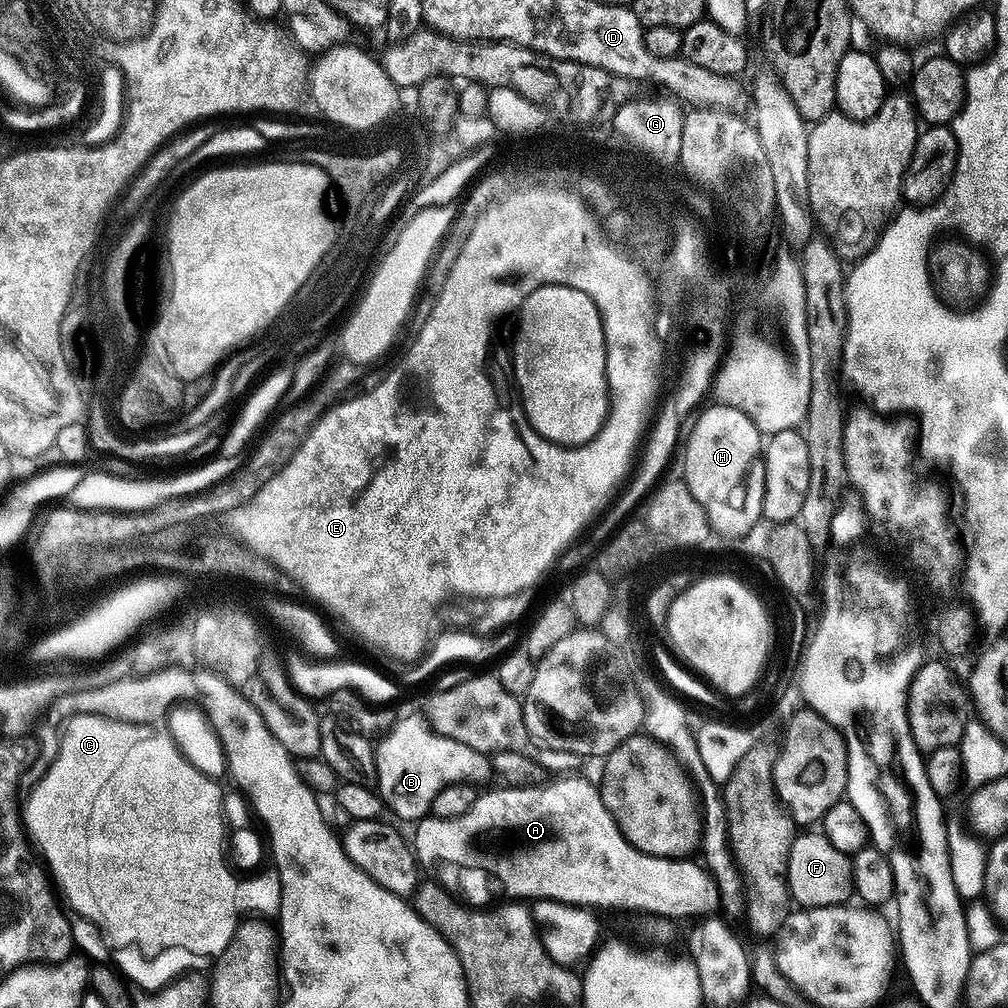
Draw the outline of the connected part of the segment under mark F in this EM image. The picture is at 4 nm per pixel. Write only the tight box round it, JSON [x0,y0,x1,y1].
[787,830,853,909]

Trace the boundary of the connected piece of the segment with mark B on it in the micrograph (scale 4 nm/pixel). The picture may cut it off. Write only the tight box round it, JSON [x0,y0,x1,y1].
[375,715,493,822]

